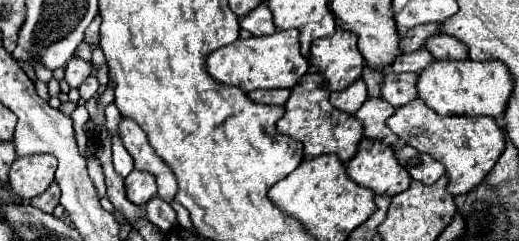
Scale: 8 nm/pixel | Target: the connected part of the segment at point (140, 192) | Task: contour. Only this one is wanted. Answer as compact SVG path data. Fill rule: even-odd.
M133 169L125 177L125 189L127 189L129 201L133 201L139 207L157 195L157 183L153 175L145 171L137 171L137 169Z

